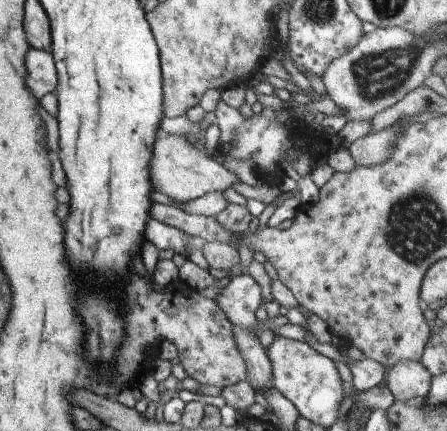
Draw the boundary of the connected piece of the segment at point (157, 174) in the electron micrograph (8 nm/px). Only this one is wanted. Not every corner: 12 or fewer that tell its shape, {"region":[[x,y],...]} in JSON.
{"region":[[168,133],[153,144],[151,182],[172,201],[239,181]]}

